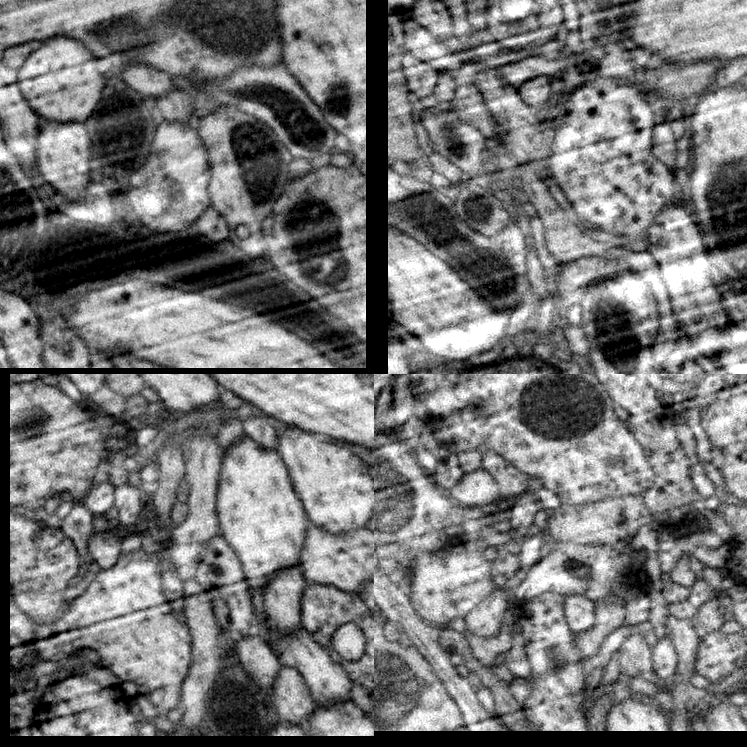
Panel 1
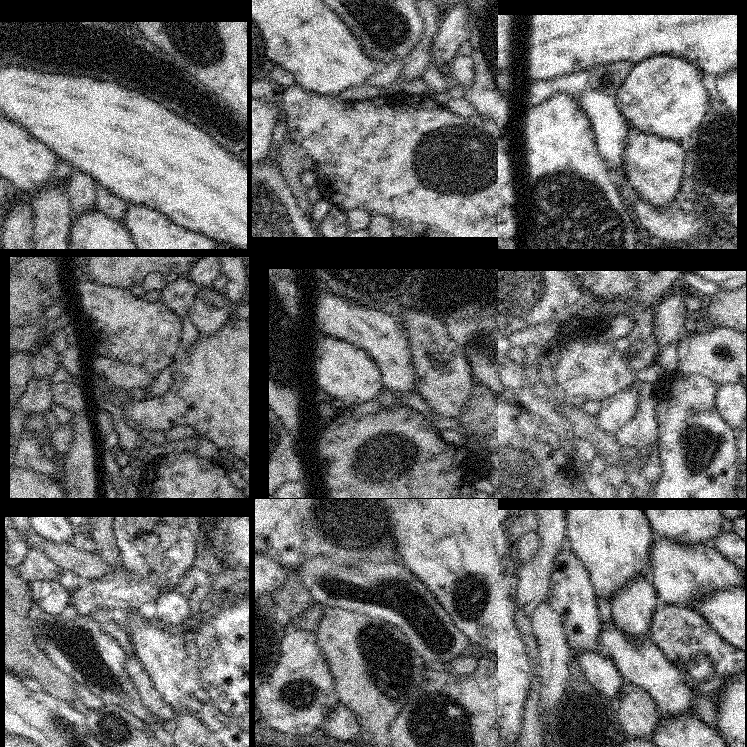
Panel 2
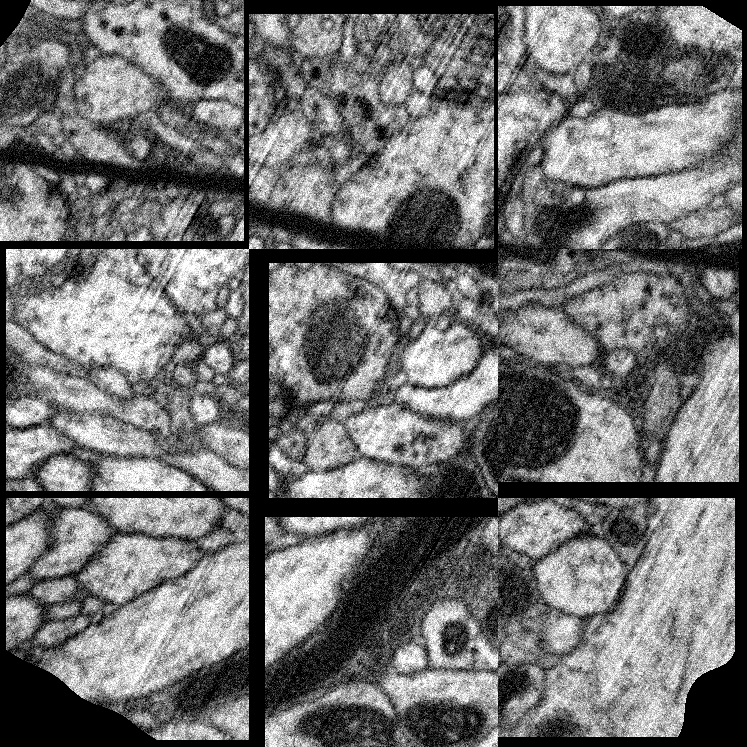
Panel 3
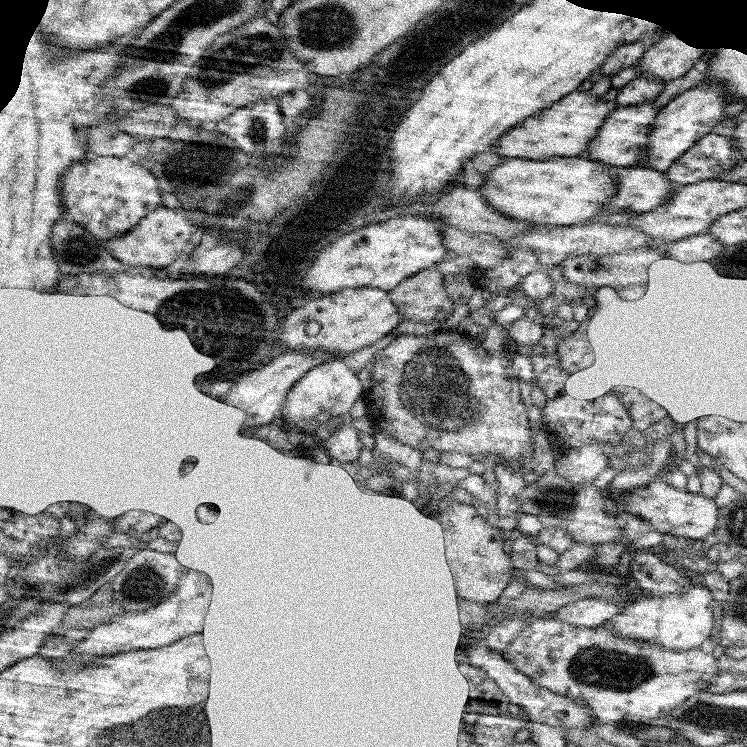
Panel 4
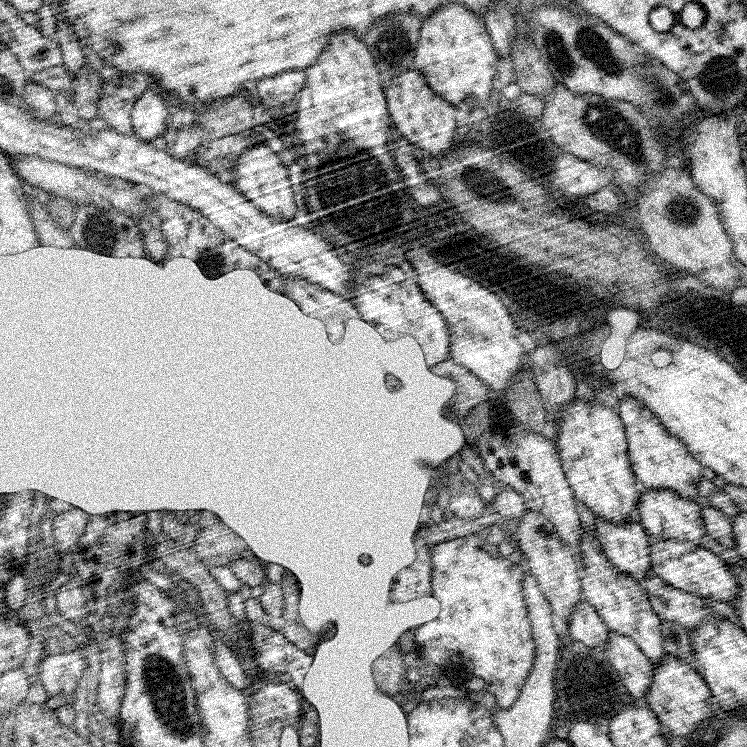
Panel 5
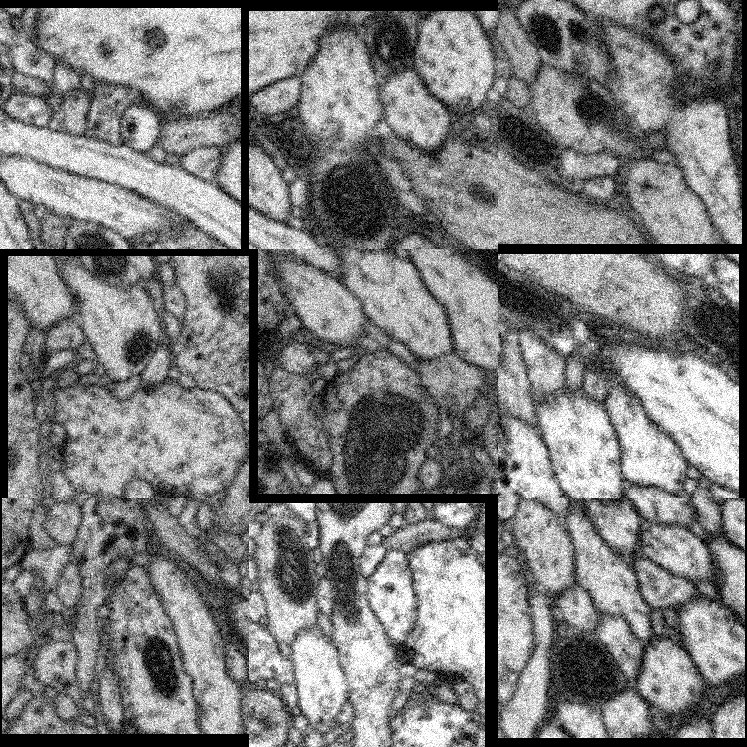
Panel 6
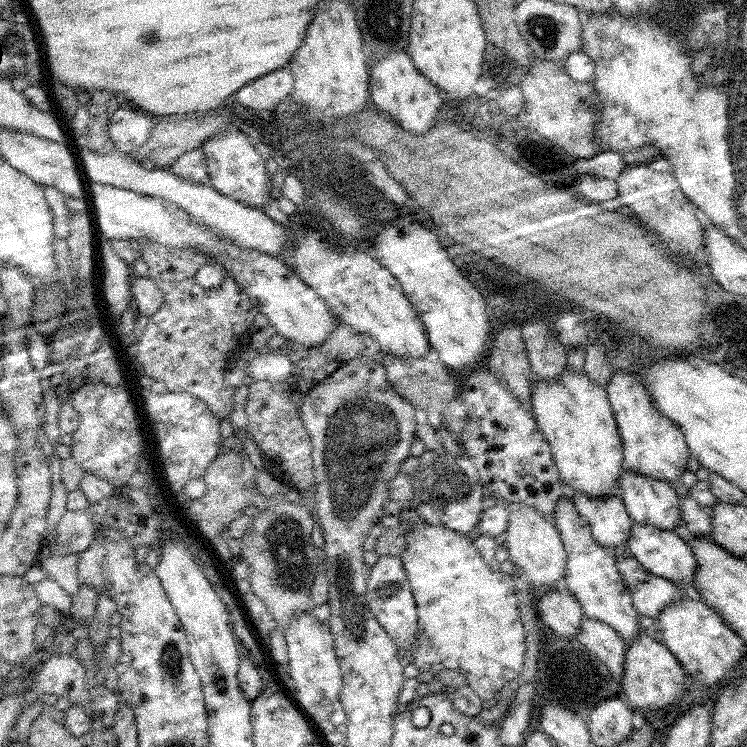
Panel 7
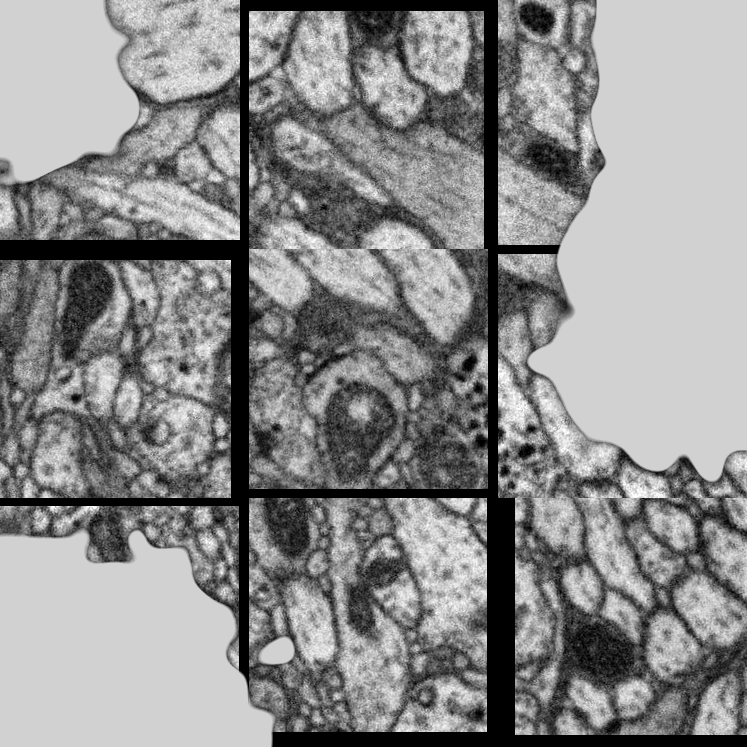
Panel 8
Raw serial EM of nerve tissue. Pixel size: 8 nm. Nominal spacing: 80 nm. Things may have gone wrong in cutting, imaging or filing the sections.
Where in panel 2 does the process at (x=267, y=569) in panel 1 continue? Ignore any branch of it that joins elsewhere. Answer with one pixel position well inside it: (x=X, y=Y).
(x=608, y=529)

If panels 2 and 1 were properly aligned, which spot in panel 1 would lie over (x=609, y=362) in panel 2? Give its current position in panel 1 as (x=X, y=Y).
(x=469, y=575)

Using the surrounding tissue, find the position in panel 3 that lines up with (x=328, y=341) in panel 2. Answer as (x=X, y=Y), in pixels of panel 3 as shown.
(x=462, y=363)

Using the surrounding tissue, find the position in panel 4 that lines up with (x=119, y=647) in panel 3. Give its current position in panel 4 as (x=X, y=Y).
(x=572, y=41)

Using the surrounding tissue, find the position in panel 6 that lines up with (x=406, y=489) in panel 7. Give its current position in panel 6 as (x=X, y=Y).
(x=424, y=481)

